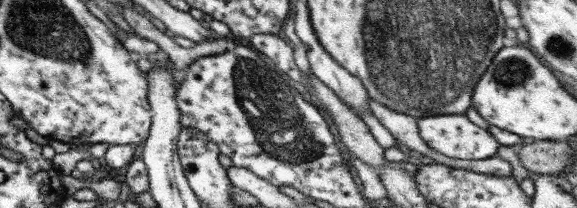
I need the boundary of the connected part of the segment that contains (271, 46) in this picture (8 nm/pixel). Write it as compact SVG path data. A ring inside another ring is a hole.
M252 34L248 37L250 45L267 60L273 60L274 67L280 68L292 78L301 81L302 72L294 63L293 48L279 35Z

